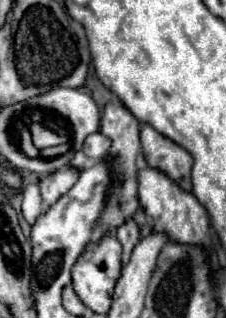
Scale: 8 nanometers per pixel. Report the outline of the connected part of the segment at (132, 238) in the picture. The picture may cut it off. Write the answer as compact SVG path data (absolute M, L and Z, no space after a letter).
M127 220L127 224L121 224L117 228L117 238L123 244L123 264L129 262L129 256L139 242L139 226L135 220Z

